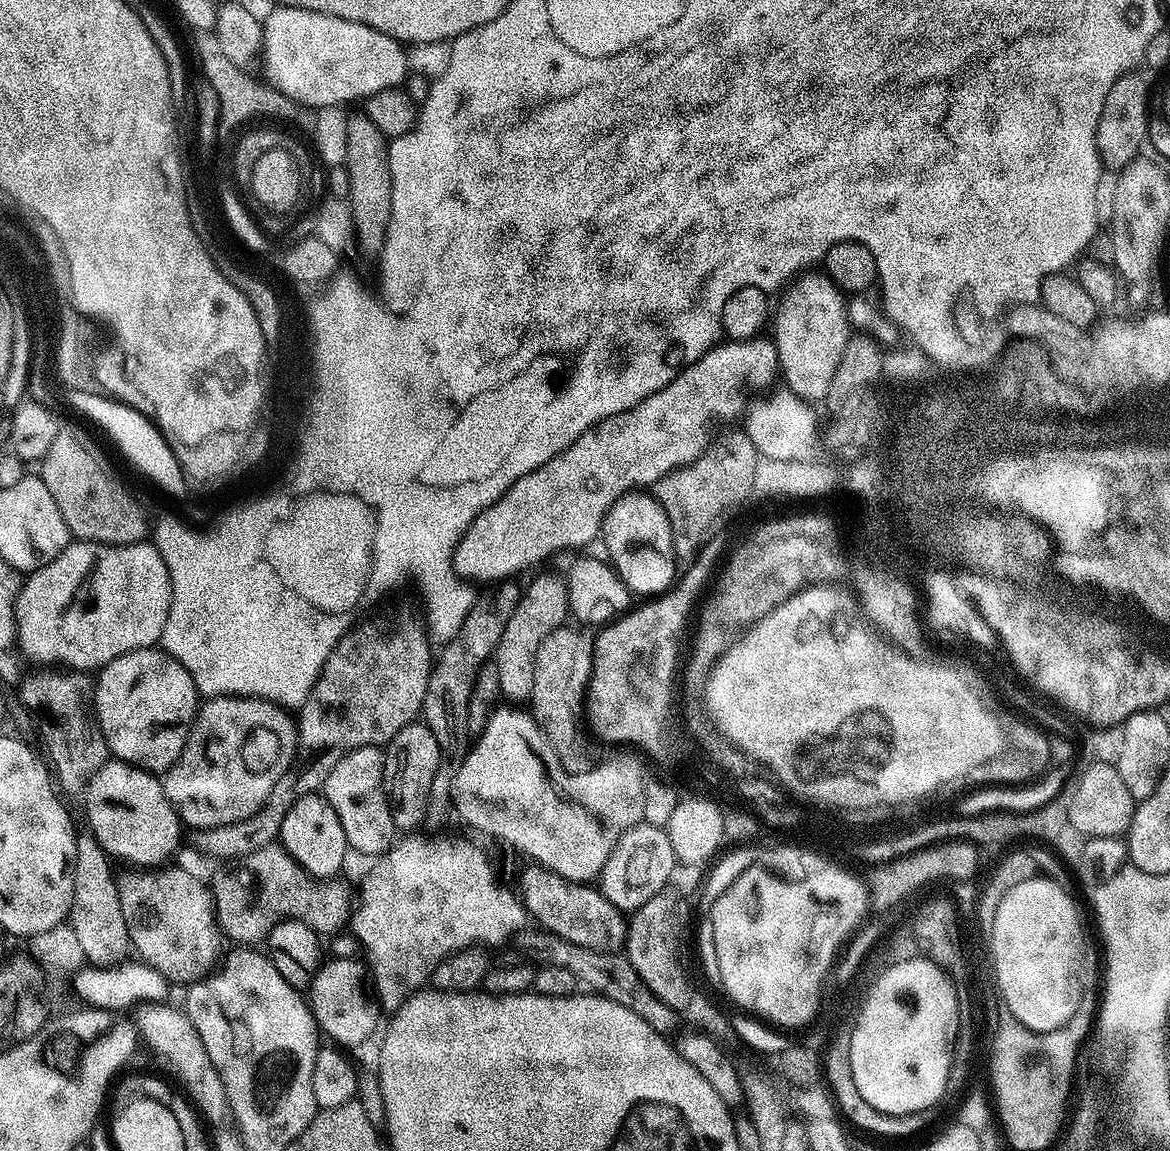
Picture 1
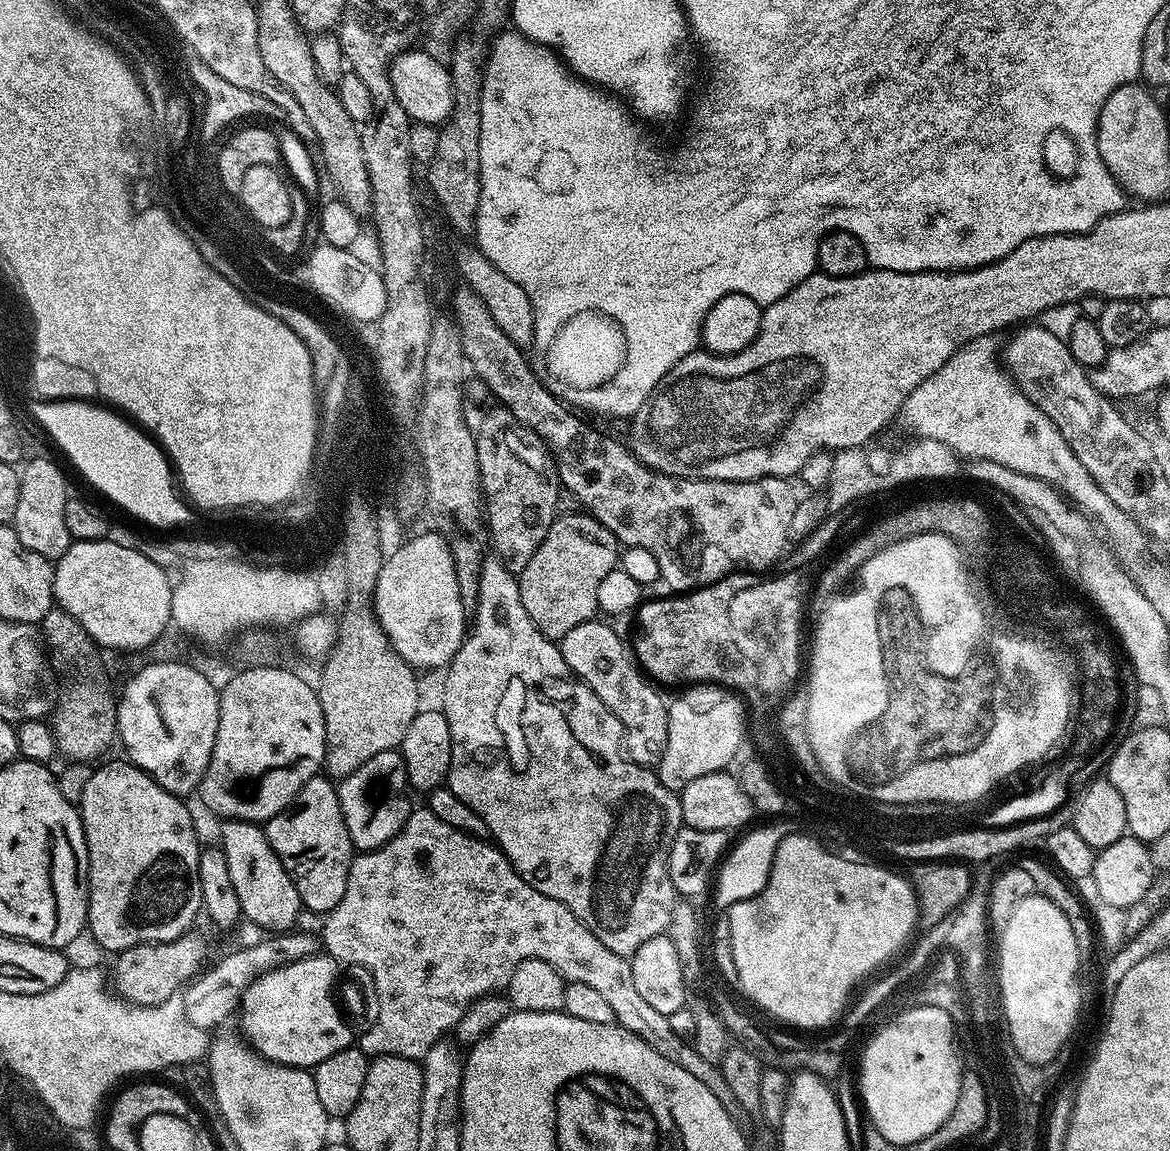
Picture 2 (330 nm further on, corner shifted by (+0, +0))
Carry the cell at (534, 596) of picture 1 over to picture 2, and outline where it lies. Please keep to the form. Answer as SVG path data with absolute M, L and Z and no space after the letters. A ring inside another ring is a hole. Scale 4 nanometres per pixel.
M572 512L569 516L557 515L550 526L542 546L534 550L534 558L526 562L526 566L518 573L522 606L526 606L526 614L542 630L542 634L550 640L559 641L574 630L574 626L582 626L582 622L593 619L598 612L598 586L602 578L610 574L618 564L618 541L606 526L602 526L592 516Z

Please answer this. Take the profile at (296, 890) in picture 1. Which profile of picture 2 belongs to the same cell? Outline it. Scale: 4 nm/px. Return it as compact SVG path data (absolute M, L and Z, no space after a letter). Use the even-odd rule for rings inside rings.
M189 930L173 940L145 942L125 948L116 960L116 969L112 976L116 979L115 991L123 996L129 1004L156 1007L173 999L176 991L183 989L205 967L204 955L208 948L196 930Z

